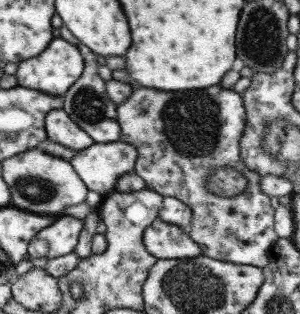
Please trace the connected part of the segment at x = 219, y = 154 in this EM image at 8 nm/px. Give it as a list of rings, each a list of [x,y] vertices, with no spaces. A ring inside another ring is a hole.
[[[219,85],[197,91],[153,91],[140,86],[132,88],[132,94],[127,101],[118,104],[116,112],[120,140],[135,146],[138,151],[135,173],[143,178],[147,189],[163,197],[175,197],[191,208],[193,219],[185,231],[199,244],[202,254],[213,259],[263,269],[278,238],[274,231],[275,209],[271,206],[270,197],[263,194],[262,177],[257,172],[250,171],[241,161],[240,139],[247,123],[242,94]],[[219,168],[235,168],[247,178],[247,189],[235,197],[217,197],[213,193],[207,193],[207,178],[211,176],[211,171]]]

